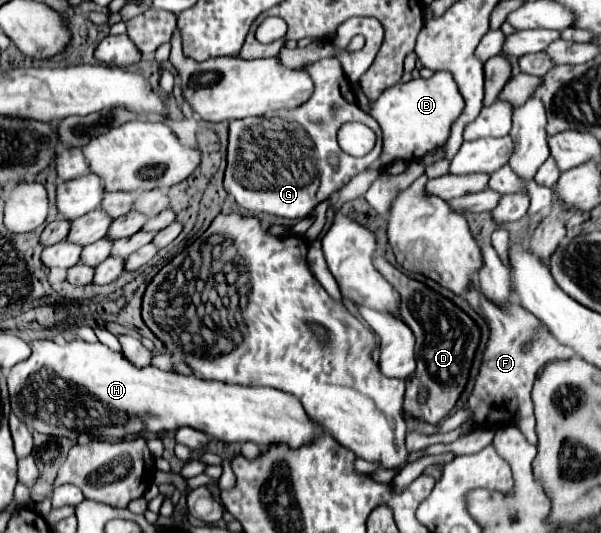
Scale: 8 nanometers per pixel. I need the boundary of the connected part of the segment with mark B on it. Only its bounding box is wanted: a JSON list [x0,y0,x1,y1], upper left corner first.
[368,71,464,169]

